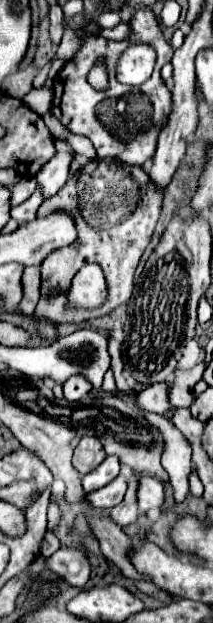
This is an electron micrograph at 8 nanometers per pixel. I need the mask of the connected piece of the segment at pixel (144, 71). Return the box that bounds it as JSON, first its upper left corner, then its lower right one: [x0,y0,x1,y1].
[116,43,156,87]

